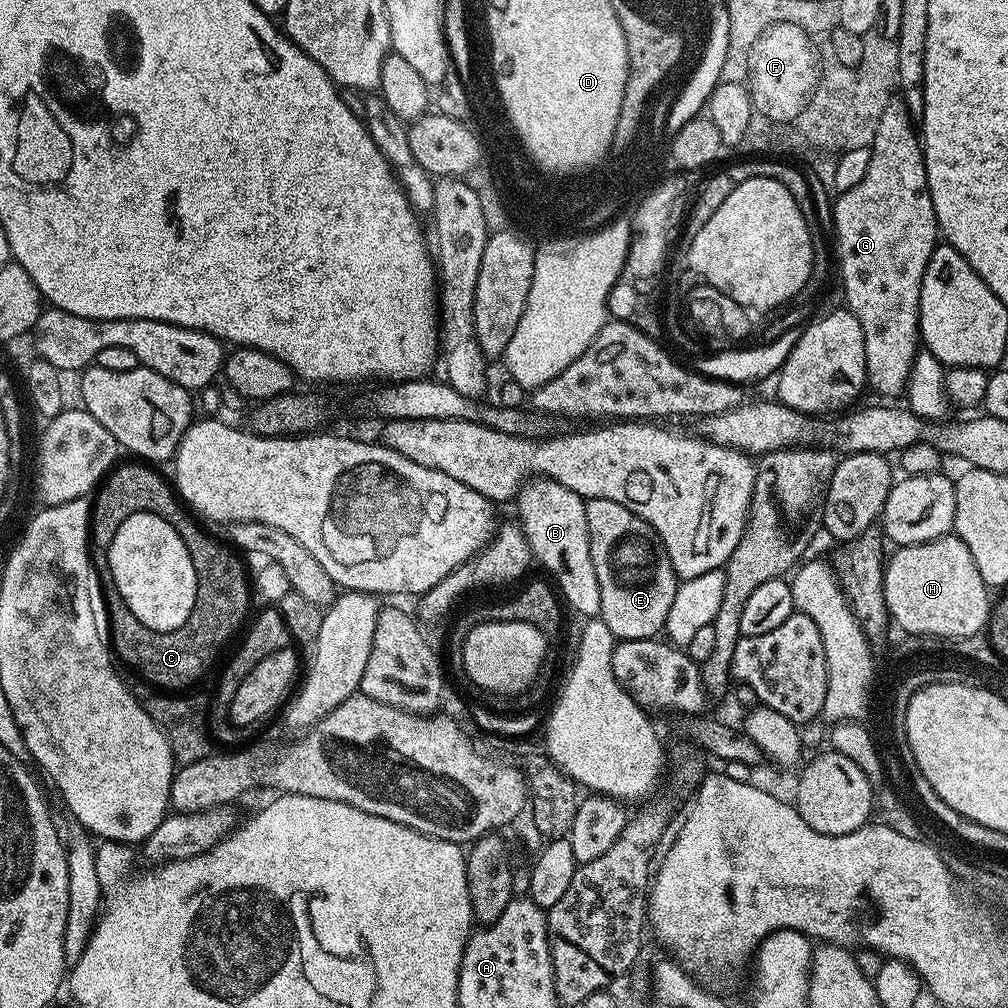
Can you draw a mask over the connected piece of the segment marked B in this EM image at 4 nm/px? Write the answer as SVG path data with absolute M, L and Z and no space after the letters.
M544 477L530 480L517 492L516 506L518 506L518 522L526 534L527 544L531 548L533 557L538 564L542 564L553 574L553 581L561 597L584 618L599 615L601 595L598 589L597 574L594 572L593 559L590 558L589 523L586 522L586 502L584 498L567 490L561 483Z

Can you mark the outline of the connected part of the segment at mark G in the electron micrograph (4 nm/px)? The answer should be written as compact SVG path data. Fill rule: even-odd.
M888 103L878 120L878 134L874 134L871 149L870 166L862 182L835 197L832 220L836 223L836 252L840 255L840 280L844 283L843 303L858 318L864 335L867 387L880 396L896 396L908 387L910 370L921 343L920 291L926 266L938 243L938 225L928 189L922 140L903 103Z

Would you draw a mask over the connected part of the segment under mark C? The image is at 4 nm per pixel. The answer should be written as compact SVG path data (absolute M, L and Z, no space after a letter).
M144 471L144 506L146 512L158 514L166 522L170 522L174 530L178 530L182 542L186 542L190 558L196 564L194 610L181 628L173 632L151 632L144 628L134 615L134 610L126 606L122 594L118 594L118 586L114 586L108 565L108 547L110 542L114 542L114 534L118 534L118 526L126 522L126 512L102 512L100 506L98 512L92 512L90 559L99 587L100 584L104 587L104 604L112 610L112 624L106 632L110 637L111 651L118 657L119 663L142 676L157 689L184 690L187 689L184 688L187 684L194 683L211 666L212 659L219 654L220 647L235 634L236 627L245 623L249 615L250 576L246 568L244 572L243 562L235 556L237 553L227 543L219 544L192 521L193 513L181 503L173 485L169 481L167 484L167 479L162 476L154 478L154 474L146 474Z

